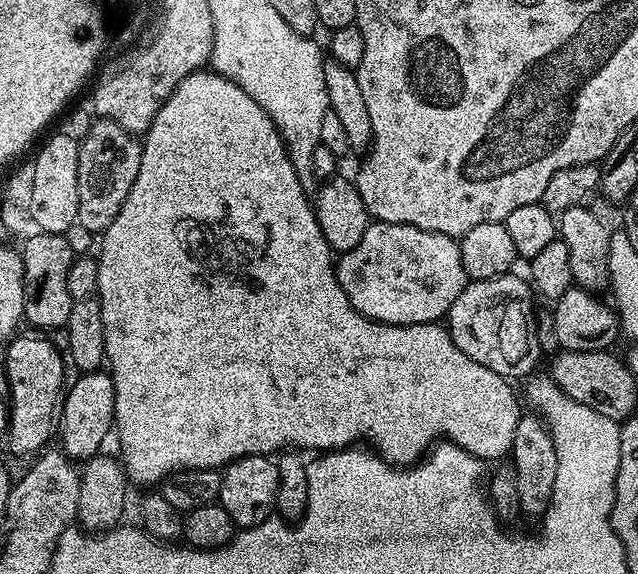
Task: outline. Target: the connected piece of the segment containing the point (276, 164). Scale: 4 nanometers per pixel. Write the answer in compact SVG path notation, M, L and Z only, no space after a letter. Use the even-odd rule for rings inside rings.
M203 68L203 69L200 69L200 70L198 70L198 71L196 71L196 73L194 73L194 74L189 74L189 76L187 76L187 78L185 78L185 79L184 79L184 81L182 81L182 83L180 83L180 84L179 84L179 86L178 86L178 87L177 87L177 88L175 88L175 90L174 90L174 91L172 91L172 93L171 93L171 94L170 94L170 98L169 98L169 100L167 100L167 101L166 101L166 102L165 102L165 104L164 104L164 105L163 105L163 106L162 106L162 107L161 107L161 108L160 108L160 112L159 112L159 113L158 113L158 114L157 114L157 116L155 116L155 117L154 117L154 119L153 119L153 120L152 120L152 124L151 124L151 125L150 125L150 128L149 128L149 130L147 130L147 131L146 131L146 133L145 133L145 135L144 135L144 141L143 141L143 142L142 142L142 159L141 159L141 160L140 160L140 168L139 168L139 169L138 169L138 175L137 175L137 176L136 176L136 180L135 180L135 181L134 181L134 183L133 183L133 184L132 184L132 188L131 188L131 189L130 189L130 191L129 191L129 192L128 192L128 196L127 196L127 197L126 197L126 199L125 199L125 200L124 200L124 204L123 204L123 205L122 205L122 207L121 207L121 208L120 208L120 212L119 212L119 213L118 213L118 215L117 215L117 216L116 216L116 220L112 220L112 224L108 224L108 228L107 228L107 229L106 229L106 230L105 230L105 232L104 232L104 233L103 233L103 234L102 234L102 235L101 235L101 238L102 238L102 247L100 247L100 248L99 248L99 250L98 250L98 254L97 254L97 253L96 253L96 261L97 261L97 264L98 264L98 292L97 292L97 295L96 295L96 297L97 297L97 299L98 299L98 301L99 301L99 302L101 302L101 304L102 304L102 323L103 323L103 324L104 324L104 340L105 340L105 341L106 341L106 361L105 361L105 365L106 365L106 366L107 366L107 367L108 367L108 373L109 373L109 376L110 376L110 379L111 379L111 380L112 380L112 384L113 384L113 385L114 385L114 425L115 425L115 427L116 427L116 438L117 438L117 434L118 434L118 442L119 442L119 444L120 444L120 445L122 445L122 454L121 454L121 453L120 453L120 461L121 461L121 463L122 463L122 465L123 465L123 467L124 467L124 469L125 469L125 471L126 471L126 476L127 476L127 479L129 479L129 481L130 481L130 482L131 482L131 483L134 483L134 482L155 482L155 484L158 484L158 483L161 483L161 482L162 482L162 481L163 481L163 480L165 480L165 479L167 479L167 478L169 478L169 477L171 477L171 475L173 475L173 474L174 474L174 473L175 473L175 472L189 472L189 471L191 471L191 470L218 470L218 469L219 469L219 468L225 468L225 467L227 467L227 466L229 466L229 465L230 465L230 463L231 463L231 462L233 462L233 461L234 461L234 459L236 459L236 458L243 458L243 457L244 457L244 456L252 456L252 455L253 455L253 454L264 454L264 455L267 455L267 456L274 456L274 455L277 455L277 454L278 454L278 453L279 453L279 452L282 452L282 451L285 451L285 450L286 450L286 449L287 449L287 448L297 448L297 449L298 449L298 450L299 450L299 451L302 451L302 452L305 452L305 451L304 451L304 450L318 450L318 451L314 451L314 452L329 452L329 451L331 451L331 450L344 450L344 449L347 449L347 448L350 448L350 447L353 447L353 446L354 446L354 445L355 445L355 444L358 444L358 443L361 443L361 442L358 442L358 441L360 441L360 440L361 440L361 438L367 438L367 440L368 440L368 441L370 441L370 442L371 442L371 444L370 444L370 443L369 443L369 445L370 445L370 446L371 446L371 447L373 447L373 449L374 449L374 450L375 450L375 451L376 451L376 453L377 453L377 455L378 455L378 457L380 457L380 458L382 458L382 459L384 459L384 461L385 461L385 462L388 462L388 463L391 463L391 464L393 464L393 465L395 465L395 466L397 466L397 467L399 467L399 468L405 468L405 467L407 467L407 466L409 466L409 465L411 465L411 464L414 464L414 463L417 463L417 462L418 462L418 461L419 461L419 459L421 459L421 458L422 458L422 457L423 457L423 455L425 455L425 454L426 454L426 453L427 453L427 451L429 451L429 450L430 450L430 449L431 449L431 447L433 447L433 446L434 446L434 445L435 445L435 444L437 444L437 443L439 443L439 442L441 442L441 441L443 441L443 440L445 440L445 441L448 441L448 442L455 442L455 443L456 443L456 445L457 445L457 446L459 446L459 447L460 447L460 448L464 448L464 449L465 449L465 450L467 450L467 452L469 452L469 454L475 454L475 456L476 456L476 457L477 457L477 458L479 458L479 460L487 460L487 459L486 459L486 458L498 458L498 459L494 459L494 460L502 460L502 459L505 459L505 458L506 458L506 457L507 457L507 455L509 455L509 454L510 454L510 453L511 453L511 450L512 450L512 448L513 448L513 441L514 441L514 439L515 439L515 435L516 435L516 426L517 426L517 422L518 422L518 421L520 421L520 420L521 420L521 418L522 418L522 416L523 416L523 415L524 415L524 410L523 410L523 409L521 409L521 408L520 408L520 407L518 407L518 398L517 398L517 396L516 396L516 395L514 395L514 390L513 390L513 388L512 388L512 387L510 387L510 386L513 386L513 385L511 385L511 383L510 383L510 382L509 382L509 381L507 381L507 379L505 379L505 378L501 378L501 376L499 376L499 374L497 374L497 373L496 373L496 372L492 372L492 371L491 371L491 370L489 370L489 369L488 369L488 368L484 368L484 364L476 364L476 360L472 360L472 359L471 359L471 358L469 358L469 357L468 357L468 356L464 356L464 352L460 352L460 348L456 348L456 344L455 344L455 343L454 343L454 342L453 342L453 341L452 341L452 339L451 339L451 338L450 338L450 332L449 332L449 329L447 329L447 327L446 327L446 326L445 326L445 325L442 325L442 324L439 324L439 323L438 323L438 322L425 322L425 323L424 323L424 324L412 324L412 325L411 325L411 326L393 326L393 325L392 325L392 324L384 324L384 323L383 323L383 322L374 322L374 321L372 321L372 320L371 320L371 319L370 319L370 318L365 318L365 317L364 317L364 316L363 316L363 315L362 315L362 314L361 314L361 313L360 313L360 312L356 312L356 308L352 308L352 304L351 304L351 303L350 303L350 301L349 301L349 300L348 300L348 296L347 296L347 295L346 295L346 293L345 293L345 292L344 292L344 291L342 291L342 285L340 285L340 284L339 284L339 282L338 282L338 276L337 276L337 273L336 273L336 262L335 262L335 259L334 259L334 258L333 258L333 257L332 257L332 251L331 251L331 248L330 248L330 246L329 246L329 245L328 245L328 244L327 244L327 243L326 243L326 237L325 237L325 236L324 236L324 235L323 235L323 234L322 234L322 225L320 225L320 223L318 223L318 215L317 215L317 213L316 213L316 210L315 210L315 207L314 207L314 206L313 206L313 205L312 205L312 202L311 202L311 199L308 199L308 198L306 198L306 196L305 196L305 194L304 194L304 190L303 190L303 189L302 189L302 188L300 188L300 180L298 180L298 179L297 179L297 176L296 176L296 169L294 169L294 167L293 167L293 166L292 166L292 160L290 160L290 159L289 159L289 152L288 152L288 151L287 151L287 150L286 150L286 143L285 143L285 142L283 142L283 140L282 140L282 137L281 137L281 135L280 135L280 134L279 134L279 132L278 132L278 127L276 127L276 126L275 126L275 125L274 125L274 122L273 122L273 120L272 120L272 119L271 119L271 118L270 118L270 116L269 116L269 114L268 114L268 112L266 112L266 111L265 111L265 110L264 110L264 108L262 108L262 107L261 107L261 106L260 106L260 104L258 104L258 103L257 103L257 102L256 102L256 100L254 100L254 99L253 99L253 98L252 98L252 96L250 96L250 95L249 95L249 94L248 94L248 92L246 92L246 91L245 91L245 90L244 90L244 88L242 88L242 87L240 87L240 86L238 86L238 85L237 85L237 83L235 83L235 82L234 82L234 81L233 81L233 80L232 80L232 79L230 79L230 78L226 78L226 77L223 77L223 76L221 76L221 74L217 74L217 73L215 73L215 72L211 72L211 71L210 71L210 70L209 70L209 69L206 69L206 68Z

